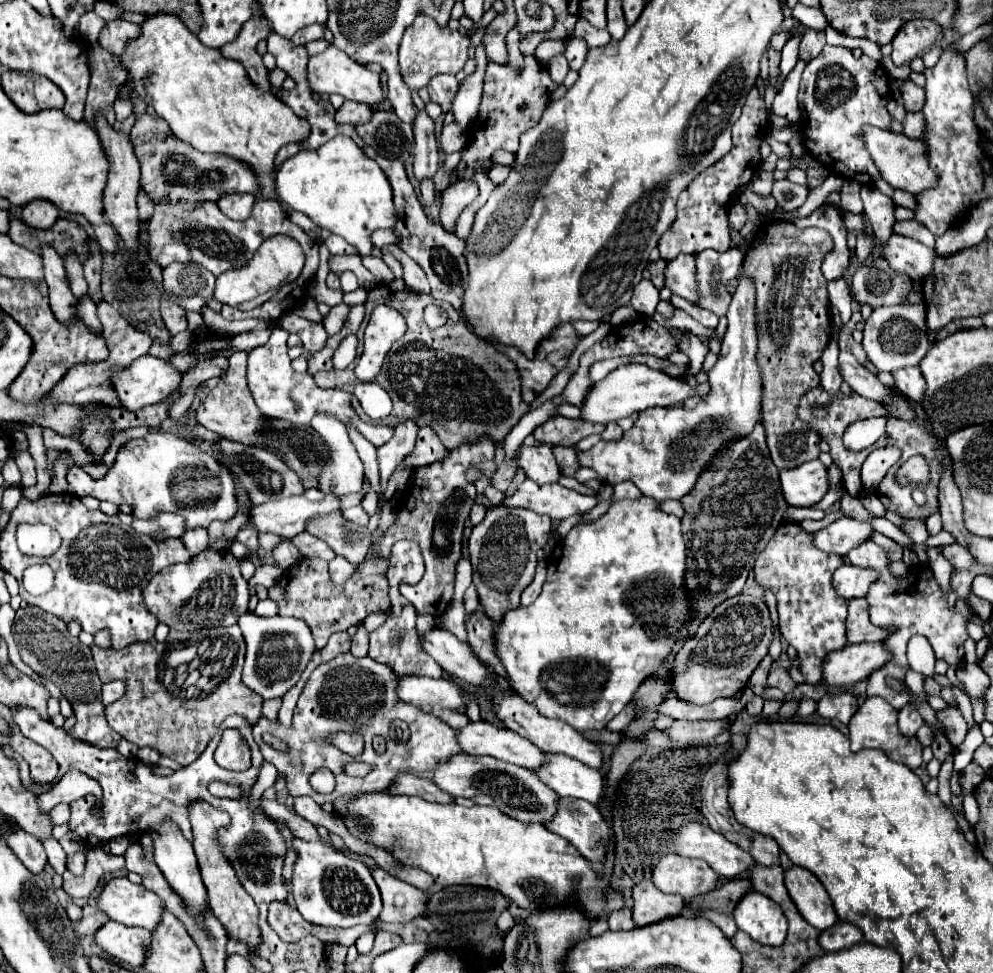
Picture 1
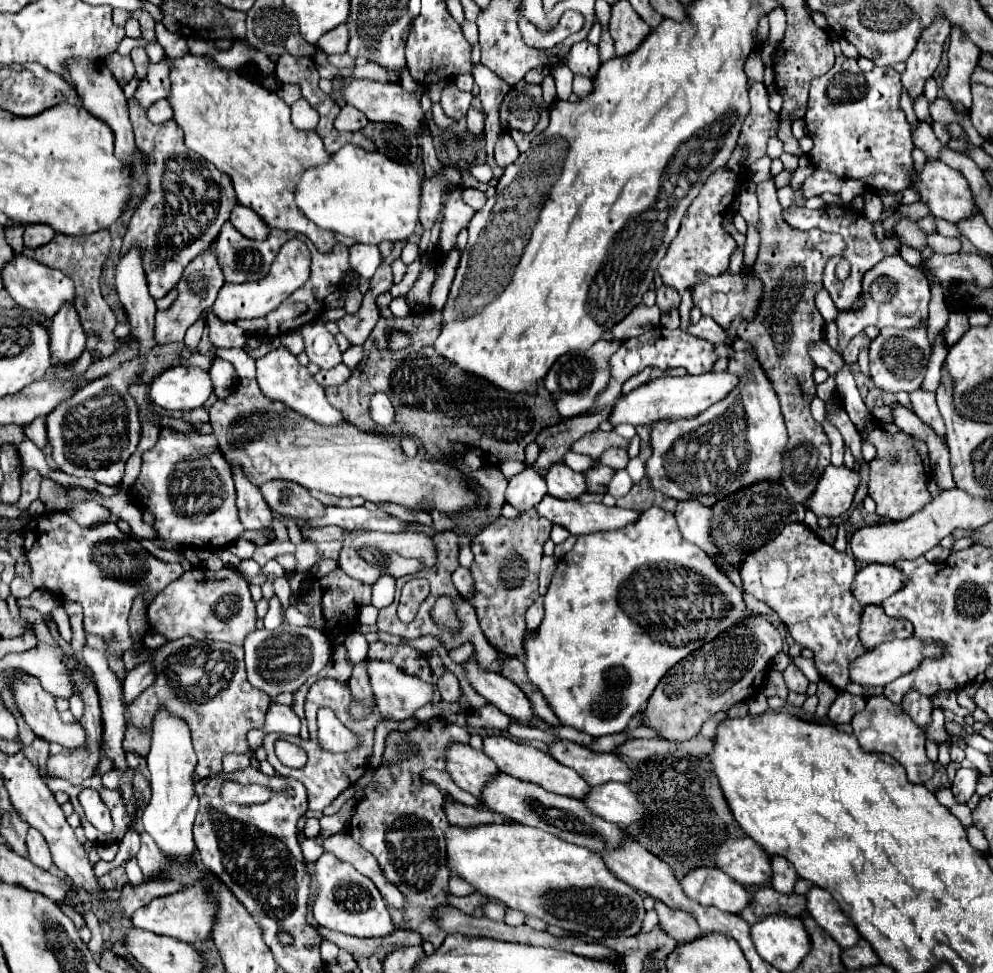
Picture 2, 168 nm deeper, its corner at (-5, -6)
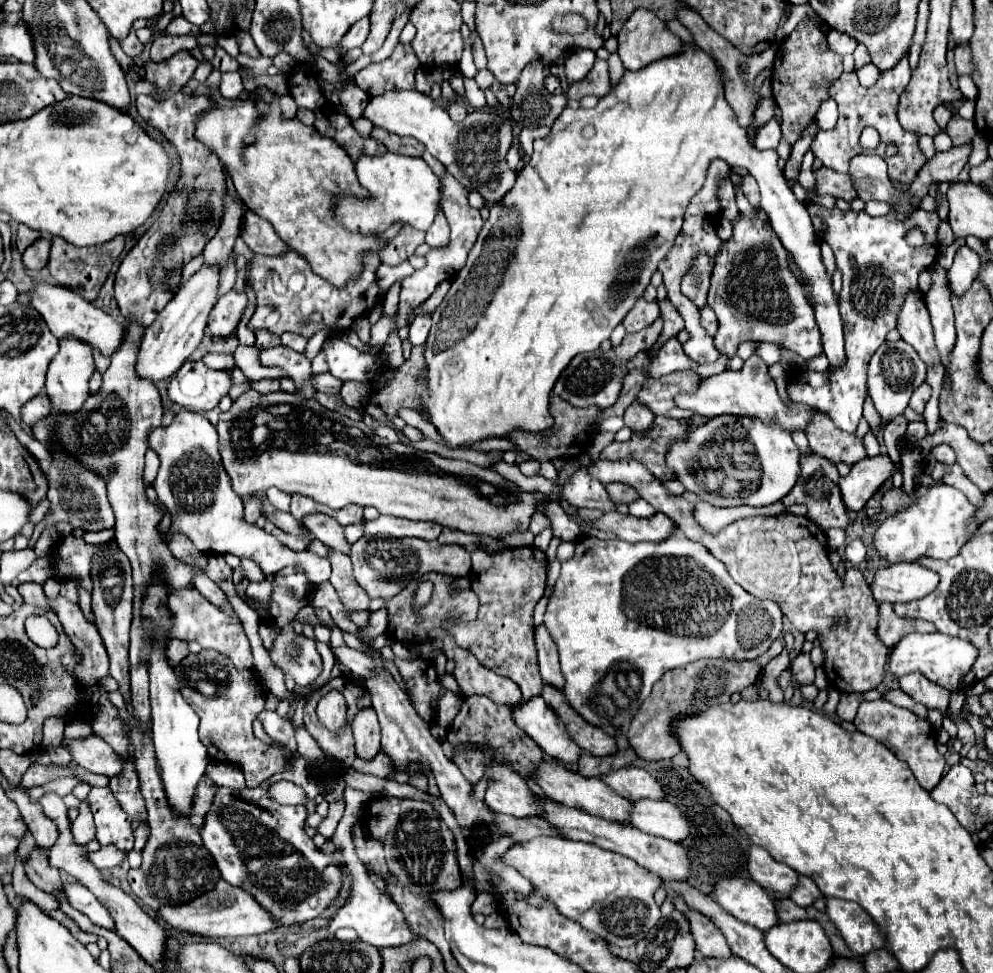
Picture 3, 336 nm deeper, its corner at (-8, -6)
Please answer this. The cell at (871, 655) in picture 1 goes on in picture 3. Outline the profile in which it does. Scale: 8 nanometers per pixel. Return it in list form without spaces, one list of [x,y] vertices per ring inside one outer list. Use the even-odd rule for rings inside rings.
[[[909,633],[905,635],[889,655],[889,671],[895,677],[903,677],[909,673],[921,673],[929,681],[947,687],[949,691],[957,691],[959,679],[971,669],[971,663],[975,661],[975,647],[959,637],[943,635],[943,633],[929,633],[929,635],[919,635],[919,633]]]

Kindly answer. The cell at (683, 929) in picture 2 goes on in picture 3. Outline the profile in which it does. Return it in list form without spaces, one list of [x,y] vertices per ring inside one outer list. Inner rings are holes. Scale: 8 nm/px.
[[[687,911],[685,913],[689,925],[691,925],[691,935],[695,939],[697,949],[705,957],[731,957],[731,949],[727,947],[727,941],[723,939],[723,933],[701,913],[697,911]]]

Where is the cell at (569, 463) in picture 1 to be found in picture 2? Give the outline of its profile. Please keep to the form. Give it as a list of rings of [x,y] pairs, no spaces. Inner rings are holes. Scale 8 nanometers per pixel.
[[[598,465],[598,467],[588,469],[584,475],[586,475],[586,483],[588,483],[590,493],[606,493],[606,487],[614,475],[614,469]]]

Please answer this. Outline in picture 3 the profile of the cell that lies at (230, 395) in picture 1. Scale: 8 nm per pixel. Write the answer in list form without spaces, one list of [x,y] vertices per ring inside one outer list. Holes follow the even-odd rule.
[[[247,389],[239,399],[233,401],[229,411],[219,415],[217,431],[223,467],[233,481],[235,493],[241,497],[277,487],[287,493],[307,495],[333,509],[341,509],[351,503],[363,507],[371,505],[383,515],[435,521],[449,529],[489,535],[495,539],[503,533],[511,533],[517,523],[521,523],[521,529],[527,529],[529,519],[539,503],[533,493],[519,491],[513,483],[505,481],[487,467],[417,451],[407,443],[389,443],[387,439],[375,435],[363,421],[353,421],[341,413],[325,409],[315,399],[299,399],[297,395],[285,391],[263,395],[255,389]]]

